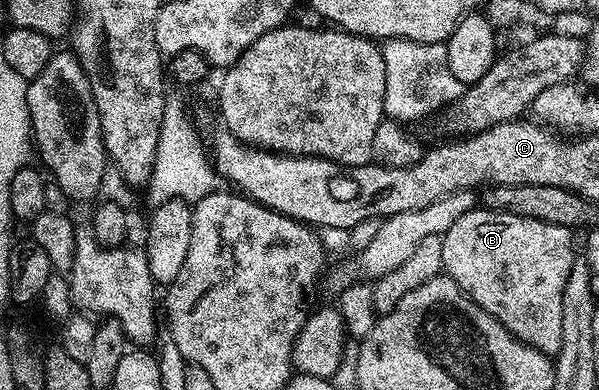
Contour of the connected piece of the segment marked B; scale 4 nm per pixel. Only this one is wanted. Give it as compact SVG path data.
M477 206L462 214L462 218L444 232L443 271L474 303L482 306L486 314L502 322L515 340L529 344L552 358L562 346L562 294L566 290L572 264L578 258L577 253L572 253L572 236L569 229L557 224Z

